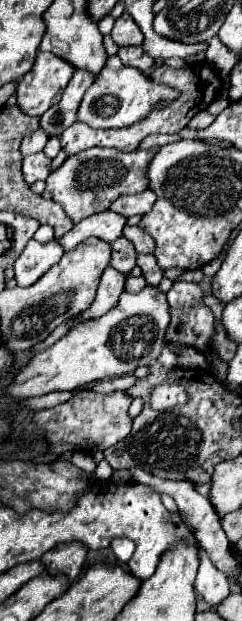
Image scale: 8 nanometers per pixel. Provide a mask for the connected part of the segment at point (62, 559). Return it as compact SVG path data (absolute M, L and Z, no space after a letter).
M77 540L63 542L63 544L53 546L53 550L49 550L47 554L43 554L41 562L47 566L49 574L65 572L71 582L77 582L85 566L87 552L89 548L85 546L85 542L77 542Z

